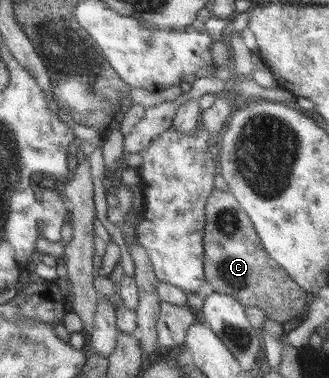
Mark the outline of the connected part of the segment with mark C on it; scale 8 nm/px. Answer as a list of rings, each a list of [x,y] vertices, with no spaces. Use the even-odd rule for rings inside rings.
[[[214,189],[206,199],[202,247],[203,275],[213,291],[226,293],[245,307],[261,309],[267,319],[280,325],[305,315],[310,296],[266,253],[250,218],[226,189]]]

